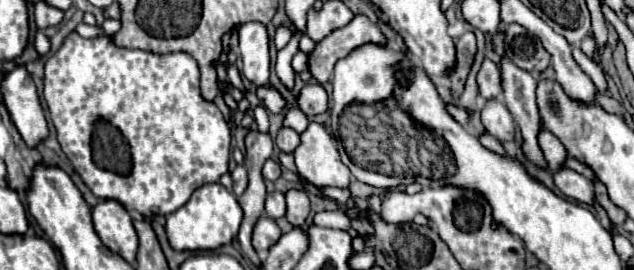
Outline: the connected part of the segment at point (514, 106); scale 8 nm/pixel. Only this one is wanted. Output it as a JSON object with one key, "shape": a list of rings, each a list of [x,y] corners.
{"shape":[[[497,31],[497,33],[493,35],[493,49],[495,49],[495,53],[501,57],[499,73],[501,73],[503,97],[505,97],[505,105],[507,105],[507,109],[511,111],[515,123],[517,123],[519,129],[521,129],[521,137],[523,137],[523,145],[521,145],[521,149],[523,149],[525,157],[527,157],[533,165],[537,165],[537,167],[549,171],[549,165],[547,165],[547,161],[545,161],[545,157],[543,157],[543,151],[541,151],[539,143],[537,143],[537,135],[539,135],[539,129],[541,129],[541,119],[539,119],[537,103],[535,103],[535,87],[537,87],[537,79],[535,79],[529,71],[523,71],[521,67],[517,67],[515,63],[511,63],[511,61],[507,59],[507,55],[505,55],[505,51],[503,51],[503,31]]]}

